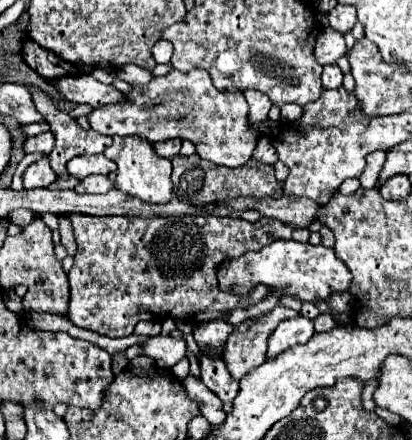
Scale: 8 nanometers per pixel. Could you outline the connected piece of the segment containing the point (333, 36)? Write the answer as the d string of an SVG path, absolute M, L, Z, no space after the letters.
M329 26L321 30L321 34L317 36L317 44L315 44L315 58L321 66L327 64L335 64L341 56L345 56L347 48L345 48L345 40L341 34L337 34L335 30L331 30Z

